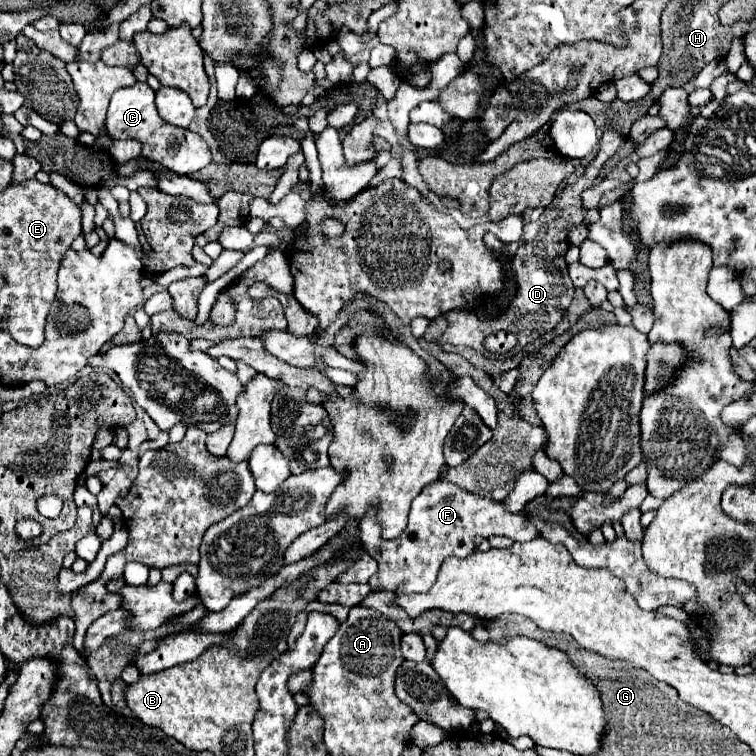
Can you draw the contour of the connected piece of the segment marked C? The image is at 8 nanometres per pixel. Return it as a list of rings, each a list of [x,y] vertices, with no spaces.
[[[135,83],[131,87],[117,89],[111,95],[105,125],[111,139],[137,139],[141,143],[141,157],[159,163],[173,173],[191,175],[211,163],[211,151],[197,133],[169,125],[159,117],[155,109],[155,91],[147,83]]]

